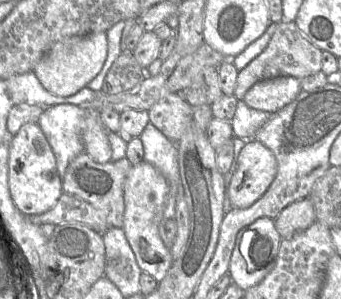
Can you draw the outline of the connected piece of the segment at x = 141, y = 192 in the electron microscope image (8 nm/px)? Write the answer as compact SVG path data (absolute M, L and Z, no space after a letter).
M142 161L133 165L124 184L125 213L122 229L141 270L159 283L170 269L173 258L159 233L159 225L169 192L168 181L153 165Z

